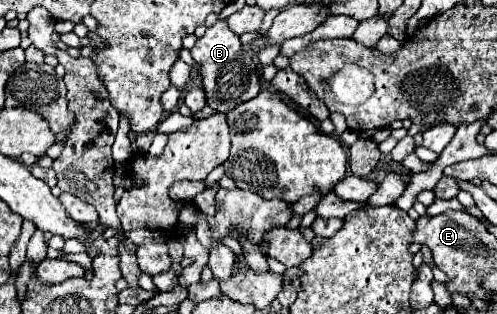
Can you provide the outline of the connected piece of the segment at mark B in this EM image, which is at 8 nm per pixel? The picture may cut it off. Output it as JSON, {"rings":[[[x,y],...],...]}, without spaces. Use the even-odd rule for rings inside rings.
{"rings":[[[218,20],[212,28],[206,30],[202,38],[190,50],[194,62],[198,64],[198,72],[202,78],[202,88],[206,92],[206,104],[214,108],[214,112],[230,112],[238,104],[254,98],[260,88],[260,72],[252,56],[240,56],[242,44],[240,38],[228,28],[226,20]]]}

